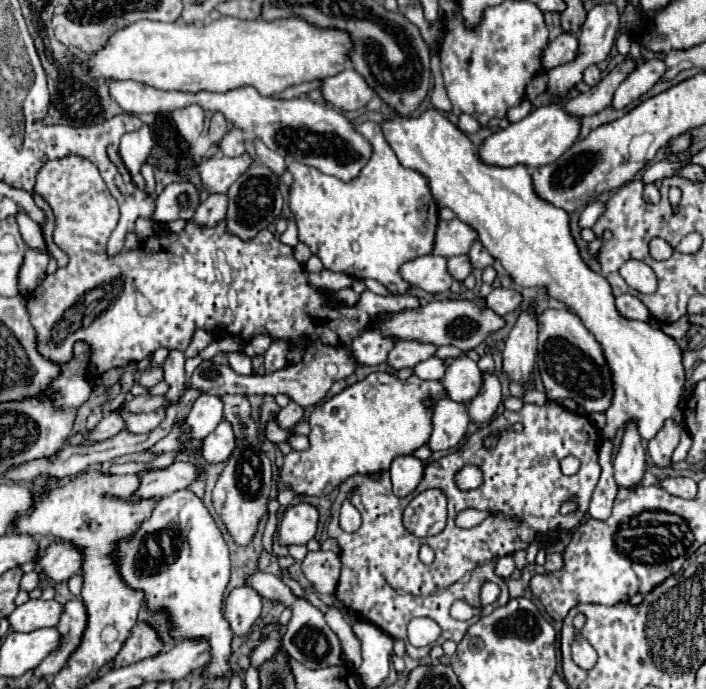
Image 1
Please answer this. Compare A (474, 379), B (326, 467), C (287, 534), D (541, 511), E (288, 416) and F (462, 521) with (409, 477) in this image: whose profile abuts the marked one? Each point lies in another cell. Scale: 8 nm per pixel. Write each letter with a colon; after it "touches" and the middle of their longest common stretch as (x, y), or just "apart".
A: apart
B: touches (397, 457)
C: apart
D: touches (409, 493)
E: apart
F: apart

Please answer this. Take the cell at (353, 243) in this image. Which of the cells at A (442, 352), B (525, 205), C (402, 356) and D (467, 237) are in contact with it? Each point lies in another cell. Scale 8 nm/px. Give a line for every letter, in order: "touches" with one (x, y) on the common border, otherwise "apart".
A: apart
B: touches (408, 167)
C: apart
D: touches (434, 236)

